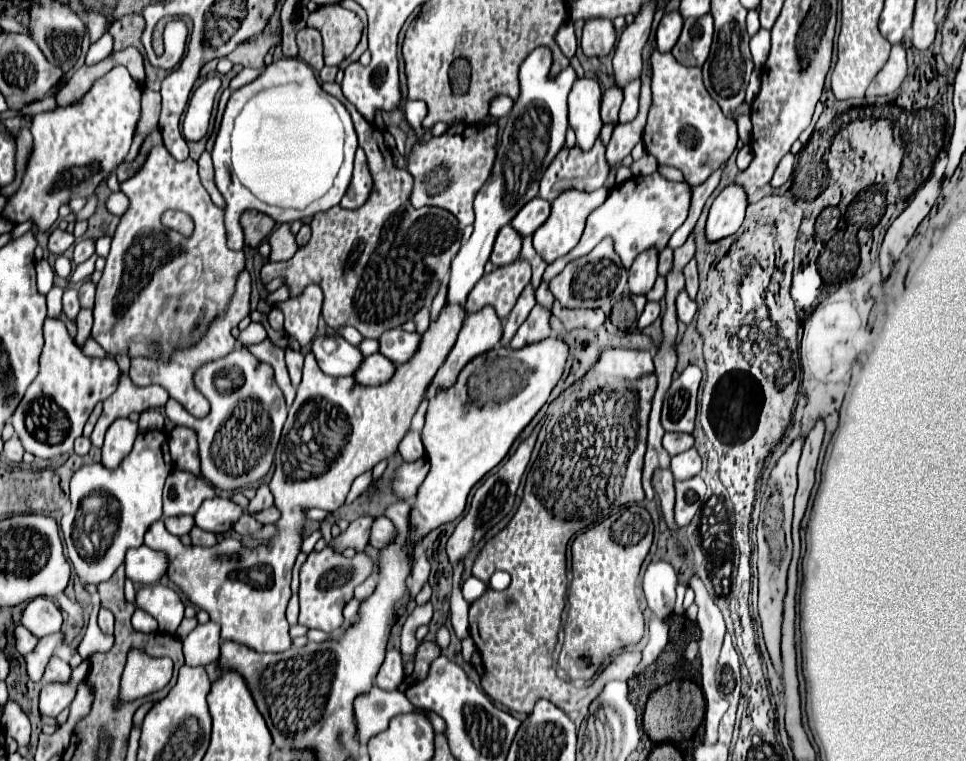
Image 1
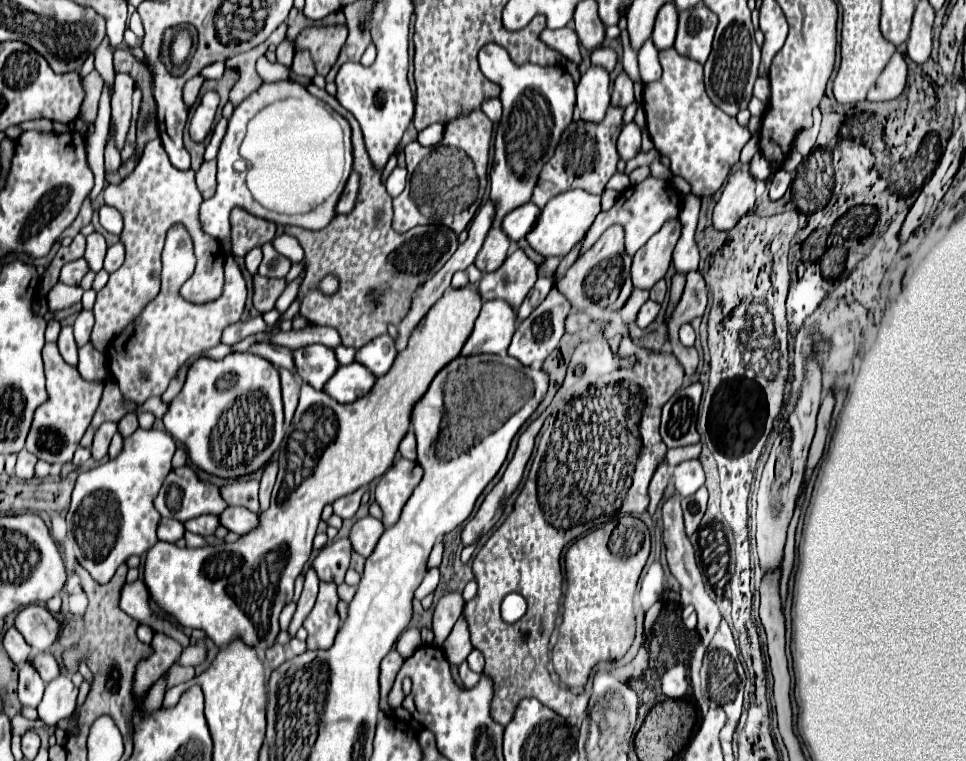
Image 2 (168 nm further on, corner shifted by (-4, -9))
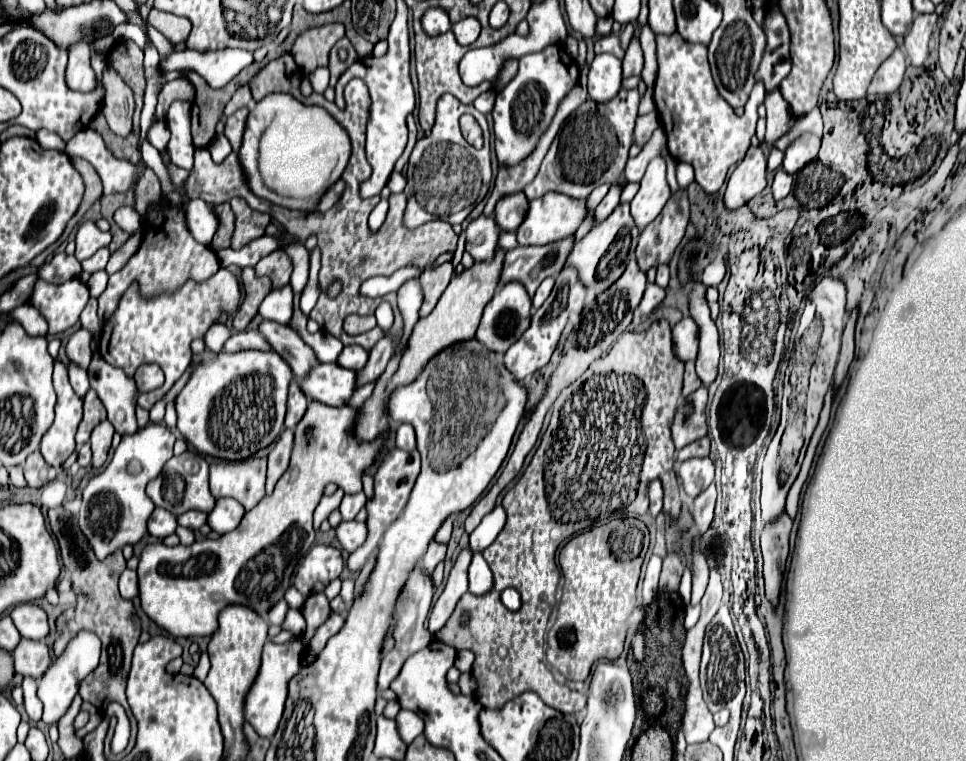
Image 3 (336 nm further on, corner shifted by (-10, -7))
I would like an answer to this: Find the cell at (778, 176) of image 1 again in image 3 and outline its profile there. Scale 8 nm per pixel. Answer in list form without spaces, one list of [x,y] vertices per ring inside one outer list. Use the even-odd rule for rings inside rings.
[[[778,170],[776,176],[774,176],[774,184],[772,184],[772,196],[774,196],[774,200],[786,198],[790,194],[790,190],[792,190],[792,184],[794,184],[792,176],[786,174],[784,170]]]

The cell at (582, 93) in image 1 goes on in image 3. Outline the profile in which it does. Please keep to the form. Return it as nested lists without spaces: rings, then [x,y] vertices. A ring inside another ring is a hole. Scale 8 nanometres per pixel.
[[[596,54],[588,74],[588,96],[594,102],[612,100],[622,82],[622,60],[614,54]]]

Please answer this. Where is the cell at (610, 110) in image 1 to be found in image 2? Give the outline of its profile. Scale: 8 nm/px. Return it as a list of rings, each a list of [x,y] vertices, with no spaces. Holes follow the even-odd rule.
[[[620,74],[612,88],[612,106],[626,108],[634,102],[634,84],[626,74]]]

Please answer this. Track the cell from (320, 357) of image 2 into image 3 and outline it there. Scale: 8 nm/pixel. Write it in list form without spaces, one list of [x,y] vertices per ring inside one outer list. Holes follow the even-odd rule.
[[[264,320],[260,322],[258,330],[266,338],[266,342],[272,346],[272,350],[276,350],[290,364],[298,380],[302,380],[316,364],[316,356],[312,348],[290,326]]]

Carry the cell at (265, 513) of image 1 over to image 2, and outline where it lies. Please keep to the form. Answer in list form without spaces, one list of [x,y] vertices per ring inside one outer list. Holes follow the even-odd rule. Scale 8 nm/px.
[[[230,506],[220,514],[222,526],[226,526],[236,534],[248,534],[252,528],[256,528],[256,524],[260,524],[258,518],[260,518],[258,514],[248,512],[246,508],[240,508],[240,506]]]

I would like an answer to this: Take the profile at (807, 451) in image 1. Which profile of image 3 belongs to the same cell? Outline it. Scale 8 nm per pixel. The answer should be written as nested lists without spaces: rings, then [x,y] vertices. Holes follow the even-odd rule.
[[[854,308],[854,310],[848,314],[848,322],[846,322],[846,328],[844,328],[840,360],[838,360],[836,374],[834,374],[836,390],[838,390],[838,386],[842,384],[846,372],[848,372],[848,366],[850,366],[850,362],[852,362],[852,358],[854,358],[854,328],[856,328],[856,320],[858,320],[858,308]]]

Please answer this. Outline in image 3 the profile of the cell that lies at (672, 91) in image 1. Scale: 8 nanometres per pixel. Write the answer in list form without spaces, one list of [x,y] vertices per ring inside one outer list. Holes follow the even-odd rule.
[[[678,32],[668,36],[658,34],[656,58],[658,58],[658,78],[654,84],[654,100],[662,116],[664,132],[668,136],[670,156],[690,164],[694,168],[696,182],[704,188],[704,192],[714,194],[724,184],[728,168],[740,162],[750,146],[750,138],[754,136],[756,130],[758,106],[762,104],[764,88],[760,82],[756,82],[746,102],[744,114],[736,116],[734,110],[724,102],[724,98],[718,94],[714,86],[708,58],[706,58],[706,46],[690,44]],[[678,66],[690,70],[678,72]]]

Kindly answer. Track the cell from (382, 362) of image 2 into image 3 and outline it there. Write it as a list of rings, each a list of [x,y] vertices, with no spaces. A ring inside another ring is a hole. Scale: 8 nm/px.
[[[344,346],[336,364],[348,370],[360,370],[366,364],[366,358],[368,358],[368,352],[362,350],[360,346]]]

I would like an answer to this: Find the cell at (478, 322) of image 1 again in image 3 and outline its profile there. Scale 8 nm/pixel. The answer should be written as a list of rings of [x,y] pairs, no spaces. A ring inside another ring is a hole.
[[[510,282],[506,286],[502,286],[494,298],[488,302],[488,306],[484,308],[484,316],[480,320],[480,326],[478,326],[478,332],[476,332],[476,338],[488,348],[488,350],[494,350],[494,352],[500,352],[504,354],[514,342],[520,340],[520,336],[528,330],[530,326],[530,310],[532,310],[532,298],[528,296],[526,288],[520,284],[520,282]]]

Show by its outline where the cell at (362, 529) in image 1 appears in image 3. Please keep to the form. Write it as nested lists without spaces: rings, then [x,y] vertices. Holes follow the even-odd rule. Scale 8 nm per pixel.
[[[316,544],[310,548],[310,552],[302,558],[298,564],[298,570],[294,570],[294,588],[302,596],[310,596],[314,592],[322,592],[328,582],[338,578],[344,570],[344,560],[338,548],[334,546],[322,546]]]

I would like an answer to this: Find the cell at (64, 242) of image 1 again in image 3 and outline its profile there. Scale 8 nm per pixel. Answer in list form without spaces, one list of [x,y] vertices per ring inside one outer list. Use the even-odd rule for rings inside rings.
[[[86,220],[78,226],[76,232],[76,258],[78,260],[86,260],[92,254],[96,254],[100,248],[108,246],[112,240],[112,236],[108,232],[102,232],[96,222]]]

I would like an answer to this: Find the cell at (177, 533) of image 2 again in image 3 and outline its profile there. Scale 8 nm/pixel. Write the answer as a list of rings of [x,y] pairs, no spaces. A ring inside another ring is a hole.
[[[156,508],[148,520],[148,534],[156,538],[166,538],[168,534],[174,534],[176,530],[176,516],[170,514],[168,510]]]

